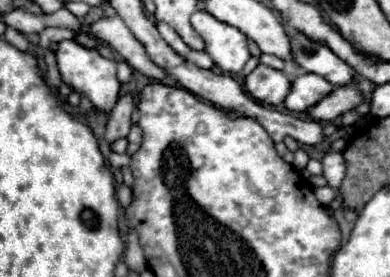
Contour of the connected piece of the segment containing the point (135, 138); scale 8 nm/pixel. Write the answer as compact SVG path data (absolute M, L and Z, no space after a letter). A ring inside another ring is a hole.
M132 125L132 129L130 129L130 133L128 133L128 155L132 155L132 153L136 153L138 151L138 147L140 147L140 143L142 143L142 129L138 127L138 125Z

